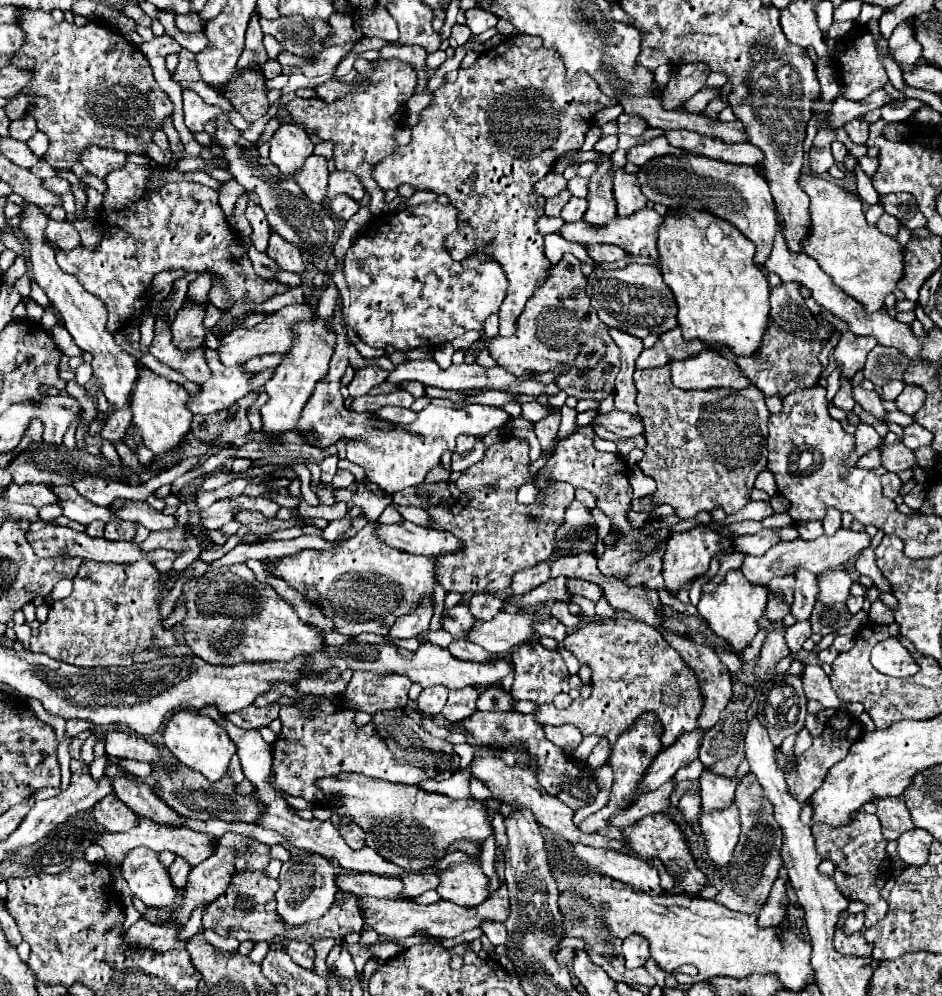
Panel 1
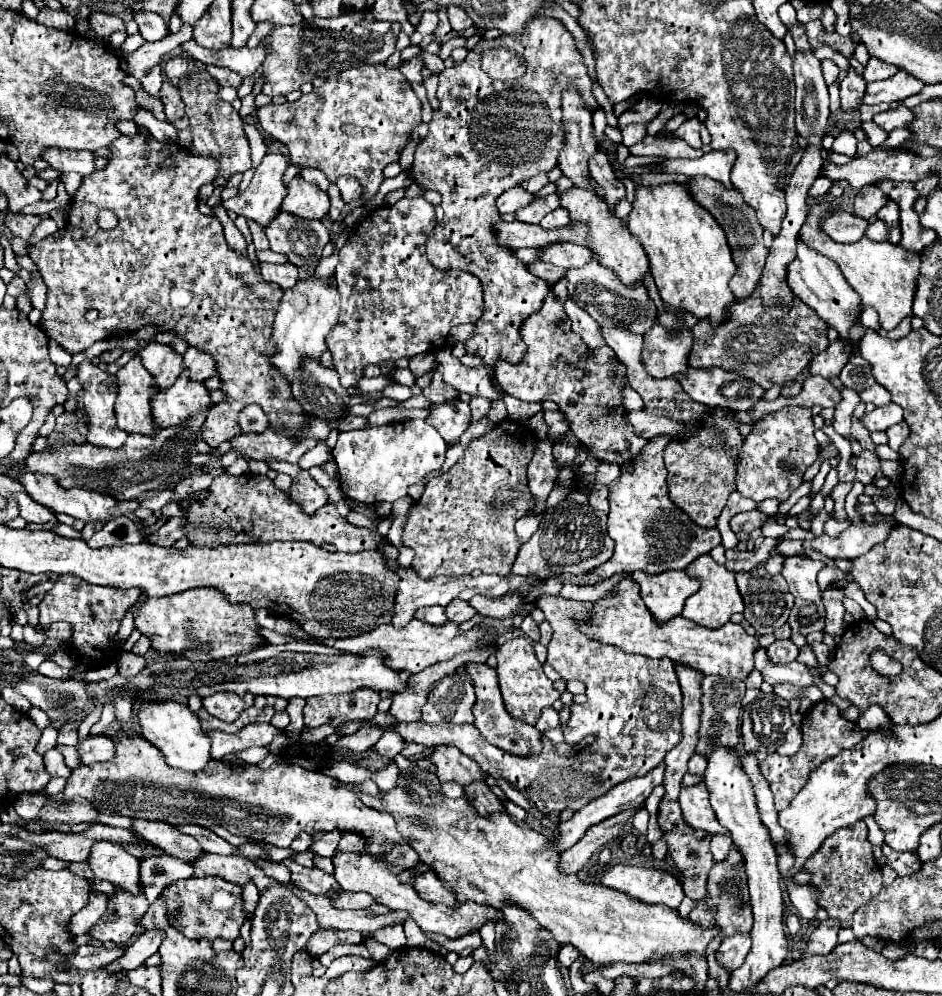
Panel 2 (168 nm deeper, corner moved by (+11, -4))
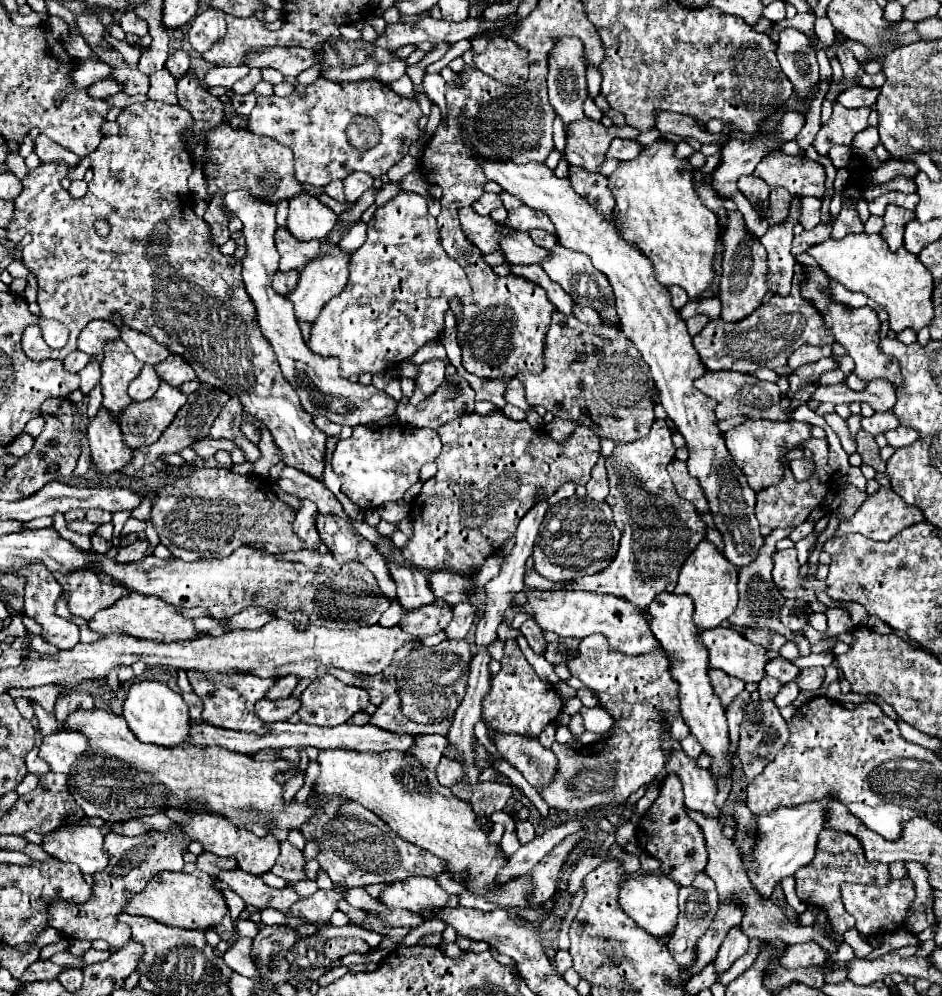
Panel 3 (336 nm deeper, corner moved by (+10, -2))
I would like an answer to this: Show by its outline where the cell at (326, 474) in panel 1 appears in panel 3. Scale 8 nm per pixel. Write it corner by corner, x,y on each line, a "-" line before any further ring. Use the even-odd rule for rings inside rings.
458,374
446,376
444,384
418,406
398,404
400,424
412,428
438,428
474,410
474,390

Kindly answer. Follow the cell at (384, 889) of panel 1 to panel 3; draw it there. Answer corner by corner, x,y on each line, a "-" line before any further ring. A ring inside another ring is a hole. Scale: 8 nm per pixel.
288,840
280,842
280,856
278,862
274,864
272,872
280,878
284,878
286,882
298,882
298,880
306,880
304,876
304,856
302,852
292,846

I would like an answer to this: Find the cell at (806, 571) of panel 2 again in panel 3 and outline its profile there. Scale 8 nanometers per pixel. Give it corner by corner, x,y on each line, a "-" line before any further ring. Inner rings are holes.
788,548
788,550
776,550
772,554
774,560
774,568
772,568
772,580
776,586
794,590
802,586
802,576
800,576
800,564
796,560
796,548

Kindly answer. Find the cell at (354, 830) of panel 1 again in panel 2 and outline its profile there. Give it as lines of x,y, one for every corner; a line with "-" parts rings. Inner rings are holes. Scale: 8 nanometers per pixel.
331,830
319,842
311,844
311,852
319,854
319,856
333,856
335,850
337,850
339,840
341,840
341,832
339,830

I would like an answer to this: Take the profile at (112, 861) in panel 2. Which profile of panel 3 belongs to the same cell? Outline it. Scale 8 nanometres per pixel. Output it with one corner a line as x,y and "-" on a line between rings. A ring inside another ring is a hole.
60,826
46,834
42,850
62,862
74,862
84,874
106,868
106,852
102,852
104,836
94,826

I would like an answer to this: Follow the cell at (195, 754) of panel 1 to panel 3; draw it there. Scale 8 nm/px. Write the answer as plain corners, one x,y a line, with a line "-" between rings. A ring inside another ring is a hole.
158,680
134,682
128,688
122,716
128,722
128,728
136,734
136,738
140,742
176,746
176,744
182,744
190,732
190,726
188,726
190,716
188,716
186,702
182,700
182,696
178,692
170,690
164,682
158,682

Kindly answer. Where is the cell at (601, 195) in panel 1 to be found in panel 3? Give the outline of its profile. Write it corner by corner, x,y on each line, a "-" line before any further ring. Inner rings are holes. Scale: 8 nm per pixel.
562,36
556,40
548,56
548,100
554,106
556,114
562,116
564,124
570,120
584,118
582,102
586,100
586,62
584,62
584,44
576,36

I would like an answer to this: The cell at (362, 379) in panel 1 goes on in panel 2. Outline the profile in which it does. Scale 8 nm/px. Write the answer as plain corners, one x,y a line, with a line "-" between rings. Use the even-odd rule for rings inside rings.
401,198
393,206
375,208
365,220
361,220
345,246
339,250
339,264
335,268
337,290
341,294
339,322
329,332
329,350
339,374
339,382
345,388
353,388
361,378
359,372
367,364
379,364
383,360
411,358
421,352
439,350
453,326
465,322
477,322
485,310
483,284
463,270
437,270
425,254
425,240
437,226
433,206
425,198

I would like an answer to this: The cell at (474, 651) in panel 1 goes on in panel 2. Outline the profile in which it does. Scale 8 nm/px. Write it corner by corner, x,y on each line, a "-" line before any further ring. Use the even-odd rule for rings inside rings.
467,662
461,666
471,682
473,682
473,688
475,688
475,706
473,706
473,716
475,716
475,726
479,728
481,736
505,750
505,752
511,752
511,754
519,754
519,756
525,756
529,752
539,752
541,750
541,734
535,726
527,724
527,722
521,722
519,718
513,718
507,710
505,710
505,704
503,704
503,698
501,698
501,690
499,690
499,680
497,680
497,670
487,666
487,664
475,664
475,662

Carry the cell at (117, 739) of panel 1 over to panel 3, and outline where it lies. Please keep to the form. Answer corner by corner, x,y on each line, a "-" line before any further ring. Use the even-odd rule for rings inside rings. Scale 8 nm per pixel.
56,732
42,740
38,756
48,762
52,772
68,774
76,756
80,756
84,750
86,736
78,736
78,732

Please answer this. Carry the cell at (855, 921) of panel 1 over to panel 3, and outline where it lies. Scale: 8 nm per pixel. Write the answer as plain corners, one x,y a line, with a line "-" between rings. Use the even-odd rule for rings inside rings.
796,944
796,946
786,946
784,954
780,956
780,966
782,968
800,968
800,966
818,966
828,960
826,952
818,948
818,944

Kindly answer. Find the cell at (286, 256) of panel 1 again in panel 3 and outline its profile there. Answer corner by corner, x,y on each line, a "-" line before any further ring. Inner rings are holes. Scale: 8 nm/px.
290,270
290,272
276,272
272,286
274,286
274,290
276,290
278,294
284,296
284,294
290,294
290,292
298,286
298,278
300,278
300,274
298,274
296,270

